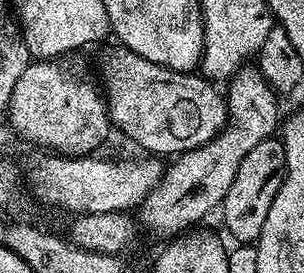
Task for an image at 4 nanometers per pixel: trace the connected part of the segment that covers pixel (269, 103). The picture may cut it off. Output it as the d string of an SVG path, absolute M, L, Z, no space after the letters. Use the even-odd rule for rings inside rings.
M246 67L241 69L231 78L228 78L229 93L227 89L227 104L229 106L229 119L221 129L219 135L215 135L215 139L211 139L203 147L192 149L186 153L180 154L176 158L177 161L173 166L164 170L161 181L153 193L147 197L145 202L141 204L139 210L139 225L142 230L145 229L149 233L161 235L163 233L176 234L180 225L189 225L185 227L193 227L196 221L201 221L209 212L216 210L222 199L227 195L227 191L231 191L231 183L235 183L235 175L239 175L239 167L243 164L243 158L249 154L259 143L263 143L263 139L274 136L279 129L279 117L277 121L277 101L278 94L273 92L273 88L267 83L267 79L263 79L263 75L256 67ZM164 205L170 205L171 208L177 209L182 205L186 209L186 213L177 213L170 221L165 221L165 217L160 211Z

